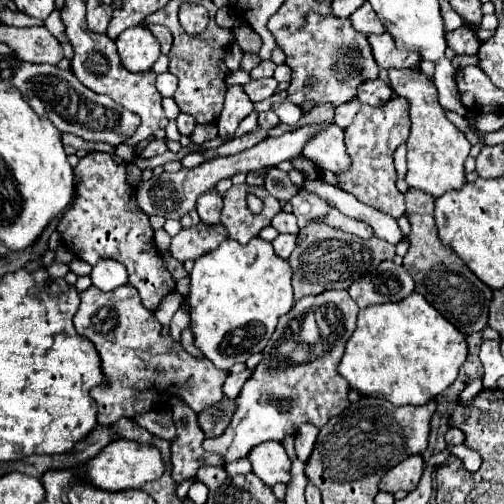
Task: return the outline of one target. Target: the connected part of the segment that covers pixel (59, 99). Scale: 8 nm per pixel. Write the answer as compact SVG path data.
M23 61L19 63L19 67L15 67L15 77L11 79L11 83L21 91L23 99L39 117L49 119L61 133L73 133L83 137L85 141L105 141L109 145L121 145L135 135L141 123L139 115L127 111L107 95L89 91L79 83L79 79L73 77L73 71L61 71L55 65L31 65Z

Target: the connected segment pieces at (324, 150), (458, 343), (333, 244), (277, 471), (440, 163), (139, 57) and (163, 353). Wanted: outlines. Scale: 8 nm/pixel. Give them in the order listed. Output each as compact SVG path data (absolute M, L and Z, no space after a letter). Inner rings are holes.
M331 125L323 131L317 131L301 151L303 157L311 159L321 171L339 173L347 169L351 159L347 159L345 143L343 143L343 129Z
M411 293L401 303L385 303L385 305L367 305L359 311L357 329L349 337L345 345L345 353L341 363L337 365L337 373L345 377L351 389L361 395L371 395L379 399L387 399L393 405L423 405L435 399L443 389L447 389L459 373L459 367L467 361L467 343L465 337L435 311L419 293Z
M307 225L297 235L297 247L289 255L287 263L293 269L293 293L295 301L307 295L319 295L329 289L349 289L353 281L371 273L381 261L393 259L395 247L385 241L365 241L351 233L339 233L327 225Z
M267 441L267 445L257 445L251 451L249 461L251 461L253 473L269 487L291 481L291 475L289 475L291 461L279 441Z
M389 69L389 85L395 95L407 99L411 133L407 139L407 177L411 187L419 187L431 193L435 199L451 189L459 189L465 183L463 163L469 155L471 143L465 135L445 117L443 107L437 101L437 89L429 77L417 69Z
M143 25L125 29L115 43L123 67L131 73L149 71L161 55L159 43L155 41L155 37L151 37L151 33L147 33L147 29L143 29Z
M131 285L117 287L109 293L89 287L81 293L81 305L73 323L77 333L89 339L101 357L101 373L107 389L95 387L91 391L99 409L99 425L113 425L117 419L131 419L139 413L159 409L161 401L167 397L181 399L197 413L223 397L221 385L229 371L215 369L205 357L193 357L187 351L175 353L179 345L169 335L161 333L161 323L155 319L153 311L143 309L139 293Z

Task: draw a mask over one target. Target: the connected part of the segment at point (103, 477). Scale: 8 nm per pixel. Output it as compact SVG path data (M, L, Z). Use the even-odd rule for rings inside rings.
M117 439L83 467L87 469L89 483L93 483L95 487L105 491L123 491L123 489L139 489L145 483L159 479L165 471L165 461L161 457L161 451L155 445L129 441L129 439Z

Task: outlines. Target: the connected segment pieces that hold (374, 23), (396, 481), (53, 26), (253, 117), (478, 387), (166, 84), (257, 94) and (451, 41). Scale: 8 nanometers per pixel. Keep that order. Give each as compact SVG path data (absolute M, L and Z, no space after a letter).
M365 3L363 7L359 7L349 19L351 19L351 23L355 25L355 29L361 31L361 33L367 33L367 35L369 35L369 33L377 33L377 35L385 33L385 27L381 25L377 13L371 9L369 3Z
M411 455L393 469L389 469L381 481L379 489L387 493L397 493L397 491L411 491L417 487L419 479L423 473L423 457L421 455Z
M53 11L47 19L45 19L45 27L59 39L59 43L63 45L63 49L65 49L65 59L73 59L73 49L71 49L71 43L69 43L69 39L67 39L67 35L65 35L65 25L61 23L61 11Z
M251 113L247 119L243 119L243 121L241 121L241 125L237 127L237 131L235 131L235 135L233 135L233 137L243 137L245 133L253 131L255 127L257 127L257 113Z
M481 379L473 380L466 386L466 389L459 396L460 405L467 405L469 401L477 395L483 389L483 384Z
M169 71L167 73L159 73L157 81L155 81L155 87L163 97L173 97L173 93L177 89L177 77L173 73L169 73Z
M271 77L271 79L257 79L257 81L249 81L245 85L245 91L247 95L251 97L251 101L263 101L267 97L271 97L277 89L277 81Z
M459 27L455 31L451 31L447 37L447 45L457 53L457 55L477 55L479 49L479 39L475 37L475 33L471 33L471 29L467 27Z

